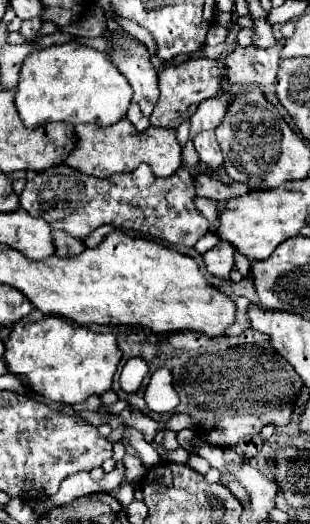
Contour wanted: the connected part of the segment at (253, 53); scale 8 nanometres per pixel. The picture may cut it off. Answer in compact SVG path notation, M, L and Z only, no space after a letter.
M281 44L259 50L255 46L247 48L235 48L227 58L227 80L231 84L241 84L241 86L269 86L275 82L277 68L279 68L279 50Z

